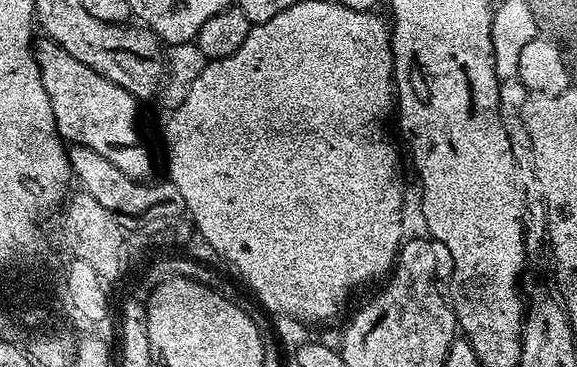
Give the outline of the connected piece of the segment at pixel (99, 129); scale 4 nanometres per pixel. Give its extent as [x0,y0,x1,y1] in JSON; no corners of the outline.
[35,37,152,180]

